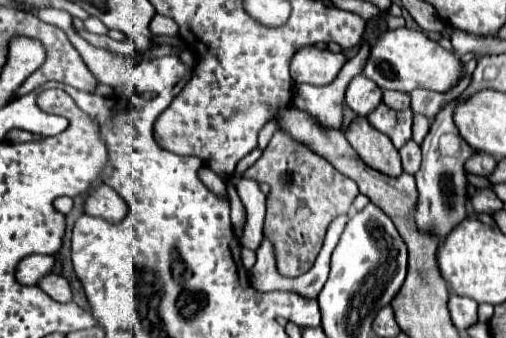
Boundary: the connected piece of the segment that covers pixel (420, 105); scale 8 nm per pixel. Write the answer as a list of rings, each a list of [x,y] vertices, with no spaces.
[[[468,75],[462,79],[458,86],[449,91],[448,94],[440,94],[434,90],[412,90],[410,98],[412,98],[412,110],[424,114],[428,120],[434,120],[438,108],[442,106],[442,102],[449,102],[459,96],[470,84],[472,76]]]

